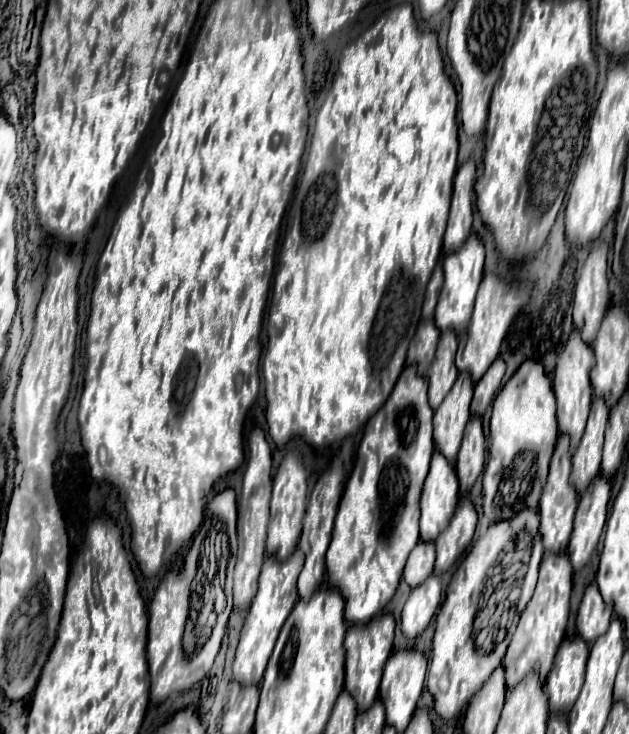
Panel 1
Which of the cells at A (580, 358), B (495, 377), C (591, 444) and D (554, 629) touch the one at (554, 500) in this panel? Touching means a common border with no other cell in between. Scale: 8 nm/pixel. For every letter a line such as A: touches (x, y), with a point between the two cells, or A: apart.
A: touches (568, 440)
B: apart
C: touches (571, 474)
D: touches (555, 552)

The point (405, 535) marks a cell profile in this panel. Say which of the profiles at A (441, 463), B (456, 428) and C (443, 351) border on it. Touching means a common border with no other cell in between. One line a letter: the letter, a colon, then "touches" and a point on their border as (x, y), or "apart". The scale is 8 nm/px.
A: touches (421, 494)
B: touches (432, 430)
C: touches (426, 393)

